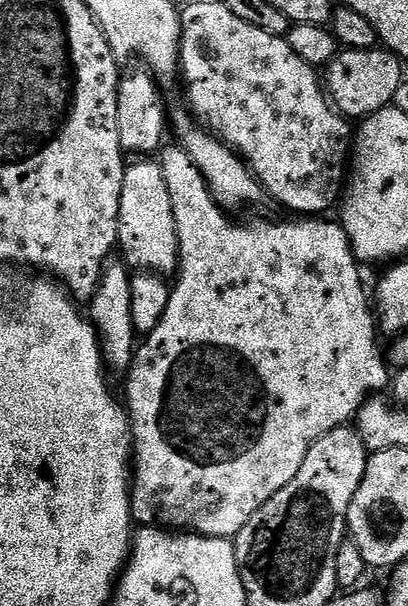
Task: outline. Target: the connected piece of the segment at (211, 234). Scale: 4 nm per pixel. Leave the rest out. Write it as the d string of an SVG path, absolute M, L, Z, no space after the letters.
M179 145L172 146L166 146L160 152L159 162L163 169L163 181L167 181L167 190L171 193L171 209L175 213L175 225L177 226L177 242L179 244L179 270L175 275L177 284L175 282L172 284L169 300L167 301L167 309L163 313L163 321L159 321L157 328L154 331L148 332L144 336L143 342L136 348L133 357L133 366L127 372L129 384L125 387L125 395L129 398L129 403L127 402L129 426L133 429L133 457L131 460L132 466L135 468L131 475L133 517L141 527L159 526L166 529L176 529L181 533L206 535L207 537L215 537L216 539L233 539L243 529L243 525L247 525L247 521L251 521L251 517L263 504L271 501L271 497L275 497L275 493L279 493L279 489L287 486L295 477L295 473L299 473L299 469L303 465L303 461L307 457L311 445L315 441L319 441L319 437L331 433L337 427L346 426L370 397L381 393L384 387L386 390L390 386L391 371L387 366L387 359L383 351L377 348L379 327L375 322L375 311L371 306L370 296L369 299L365 296L365 283L361 280L360 271L362 268L359 266L356 256L353 255L352 245L349 243L348 235L341 223L337 221L334 221L334 223L324 223L326 220L321 217L301 217L296 220L298 223L268 223L265 219L253 219L250 223L232 223L225 216L228 214L213 200L213 195L209 191L209 186L203 177L203 173L199 173L199 169L193 164L188 153Z

